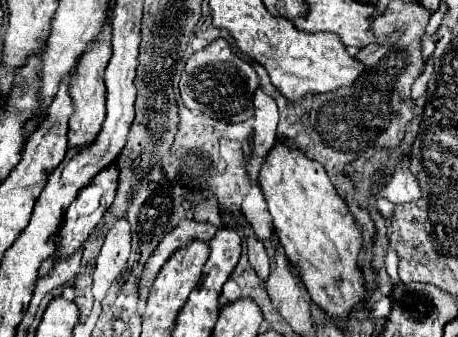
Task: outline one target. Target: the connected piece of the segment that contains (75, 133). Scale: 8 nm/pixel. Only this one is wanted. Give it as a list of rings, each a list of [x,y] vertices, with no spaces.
[[[107,20],[103,24],[103,32],[99,34],[99,40],[95,40],[89,48],[89,52],[85,52],[79,58],[79,64],[75,66],[71,78],[67,80],[69,84],[69,96],[73,102],[73,116],[69,118],[69,146],[77,148],[77,146],[85,146],[91,144],[91,140],[95,140],[95,136],[99,134],[103,120],[105,120],[105,82],[103,82],[103,72],[109,64],[111,58],[111,22]]]

